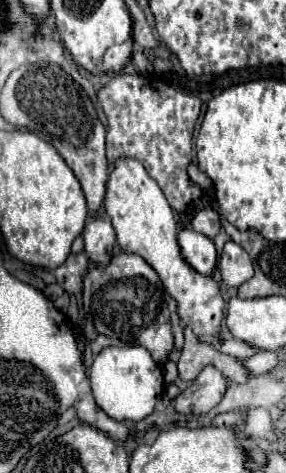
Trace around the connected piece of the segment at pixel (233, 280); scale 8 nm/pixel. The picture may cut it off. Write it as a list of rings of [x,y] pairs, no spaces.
[[[235,241],[225,243],[219,259],[219,269],[223,283],[229,287],[239,287],[253,277],[253,261],[249,253]]]

